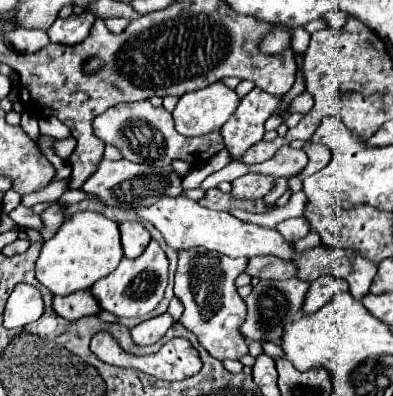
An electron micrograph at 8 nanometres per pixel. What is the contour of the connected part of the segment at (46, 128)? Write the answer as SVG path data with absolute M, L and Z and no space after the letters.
M41 118L39 120L39 130L41 134L47 134L47 136L53 136L57 140L63 140L63 138L69 138L71 132L67 126L63 126L63 122L59 122L57 118Z

